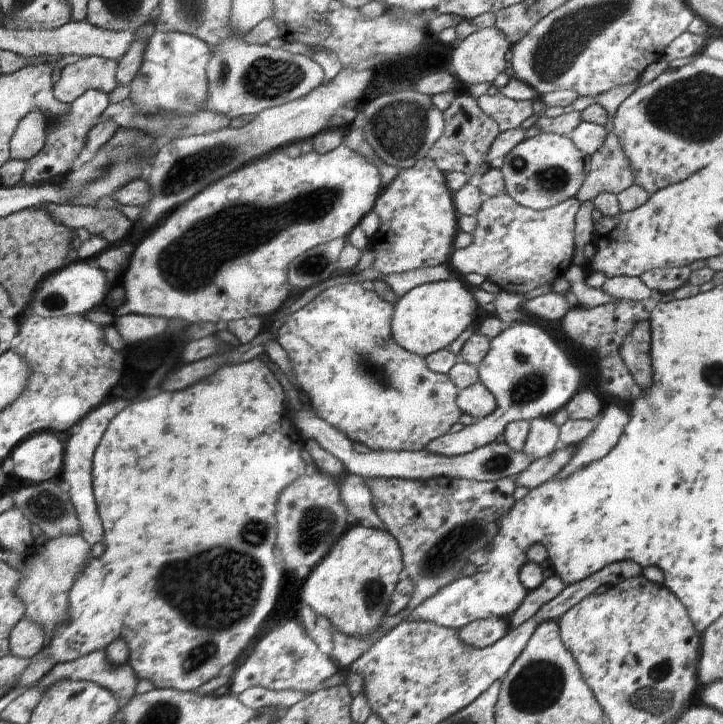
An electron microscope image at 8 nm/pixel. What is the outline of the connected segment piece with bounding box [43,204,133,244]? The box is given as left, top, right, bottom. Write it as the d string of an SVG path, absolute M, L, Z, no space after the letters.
M45 204L52 218L68 228L84 228L94 236L102 236L110 244L118 242L133 228L133 222L124 216L120 210L111 208L90 208L90 205Z

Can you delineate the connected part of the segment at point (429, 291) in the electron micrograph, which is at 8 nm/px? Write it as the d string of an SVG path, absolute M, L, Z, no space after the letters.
M459 279L421 284L403 294L393 304L391 332L394 340L408 352L422 357L446 349L475 322L477 301Z

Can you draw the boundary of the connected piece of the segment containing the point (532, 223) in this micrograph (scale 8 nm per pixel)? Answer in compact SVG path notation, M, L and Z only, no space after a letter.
M507 193L483 199L475 216L478 220L472 232L472 244L455 249L448 260L463 276L471 272L482 274L486 282L496 284L500 291L528 294L534 288L554 282L573 264L574 218L581 202L574 198L546 210L534 210L512 200Z

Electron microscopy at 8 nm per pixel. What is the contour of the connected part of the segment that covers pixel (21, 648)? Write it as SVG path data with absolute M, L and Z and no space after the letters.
M23 618L11 631L10 654L20 658L33 658L46 644L46 628L36 624L36 620Z

